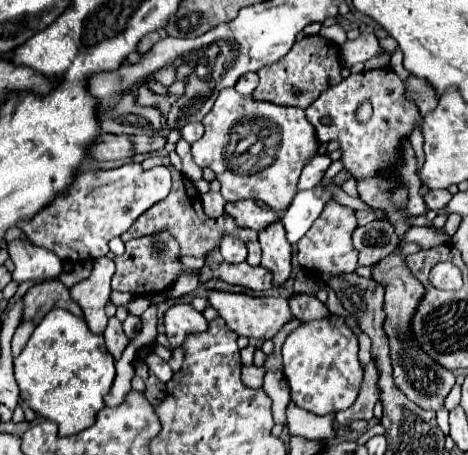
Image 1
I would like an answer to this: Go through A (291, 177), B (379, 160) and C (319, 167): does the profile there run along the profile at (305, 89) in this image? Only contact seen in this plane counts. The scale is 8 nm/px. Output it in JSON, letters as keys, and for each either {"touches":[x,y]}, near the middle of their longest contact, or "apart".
{"A":{"touches":[275,104]},"B":{"touches":[322,92]},"C":"apart"}

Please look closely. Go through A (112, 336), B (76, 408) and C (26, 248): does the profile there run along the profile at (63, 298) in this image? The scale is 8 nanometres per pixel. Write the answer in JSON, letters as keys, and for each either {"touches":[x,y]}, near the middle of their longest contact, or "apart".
{"A":"apart","B":{"touches":[62,309]},"C":{"touches":[47,280]}}

